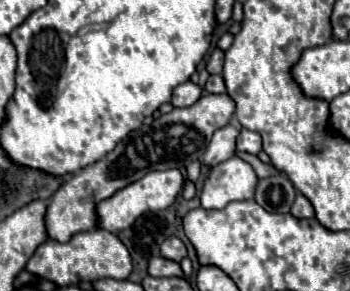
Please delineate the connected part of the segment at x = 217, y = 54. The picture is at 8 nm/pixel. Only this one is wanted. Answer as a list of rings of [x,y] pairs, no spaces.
[[[215,49],[207,61],[207,71],[209,73],[221,73],[223,71],[223,51]]]

